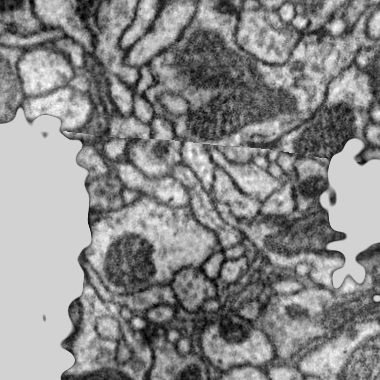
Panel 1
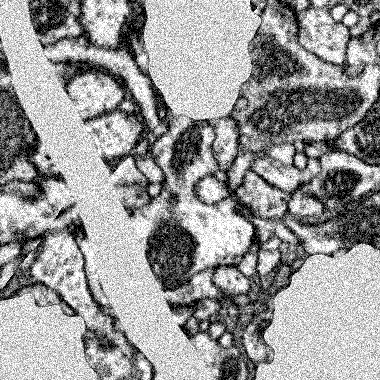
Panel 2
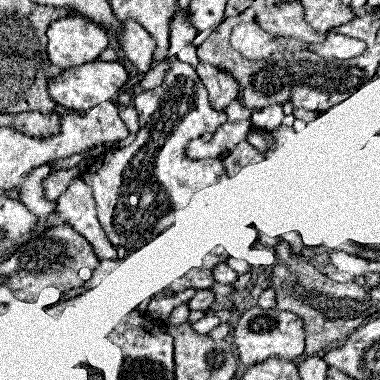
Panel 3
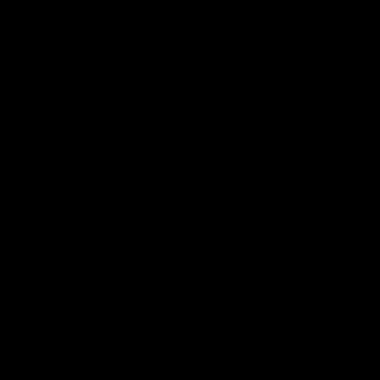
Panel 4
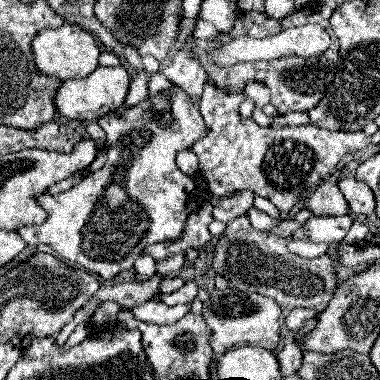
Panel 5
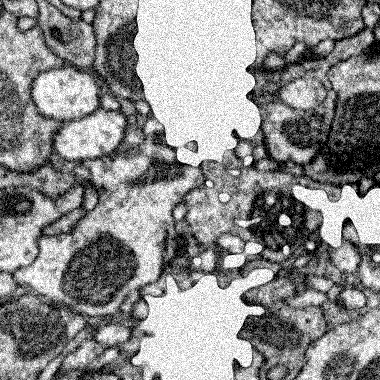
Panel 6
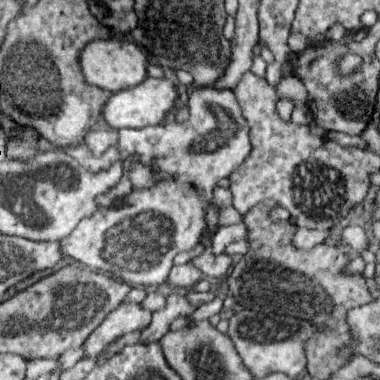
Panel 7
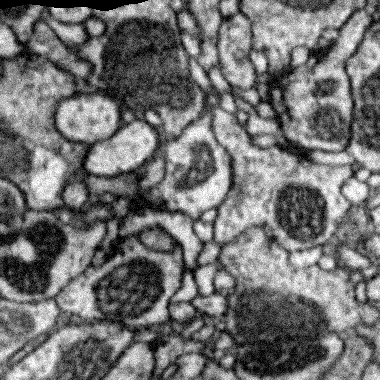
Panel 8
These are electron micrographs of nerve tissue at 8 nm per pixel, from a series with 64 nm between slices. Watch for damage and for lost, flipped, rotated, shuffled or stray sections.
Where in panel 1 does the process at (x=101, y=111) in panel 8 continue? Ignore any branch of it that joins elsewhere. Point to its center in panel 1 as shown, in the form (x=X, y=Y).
(x=43, y=71)

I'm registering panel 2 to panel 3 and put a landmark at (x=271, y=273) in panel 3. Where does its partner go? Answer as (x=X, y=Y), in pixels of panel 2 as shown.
(x=278, y=276)

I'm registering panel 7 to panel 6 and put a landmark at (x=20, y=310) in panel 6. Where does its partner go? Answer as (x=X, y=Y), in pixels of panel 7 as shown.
(x=59, y=278)

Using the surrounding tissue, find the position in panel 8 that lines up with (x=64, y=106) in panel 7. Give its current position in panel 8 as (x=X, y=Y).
(x=37, y=165)

